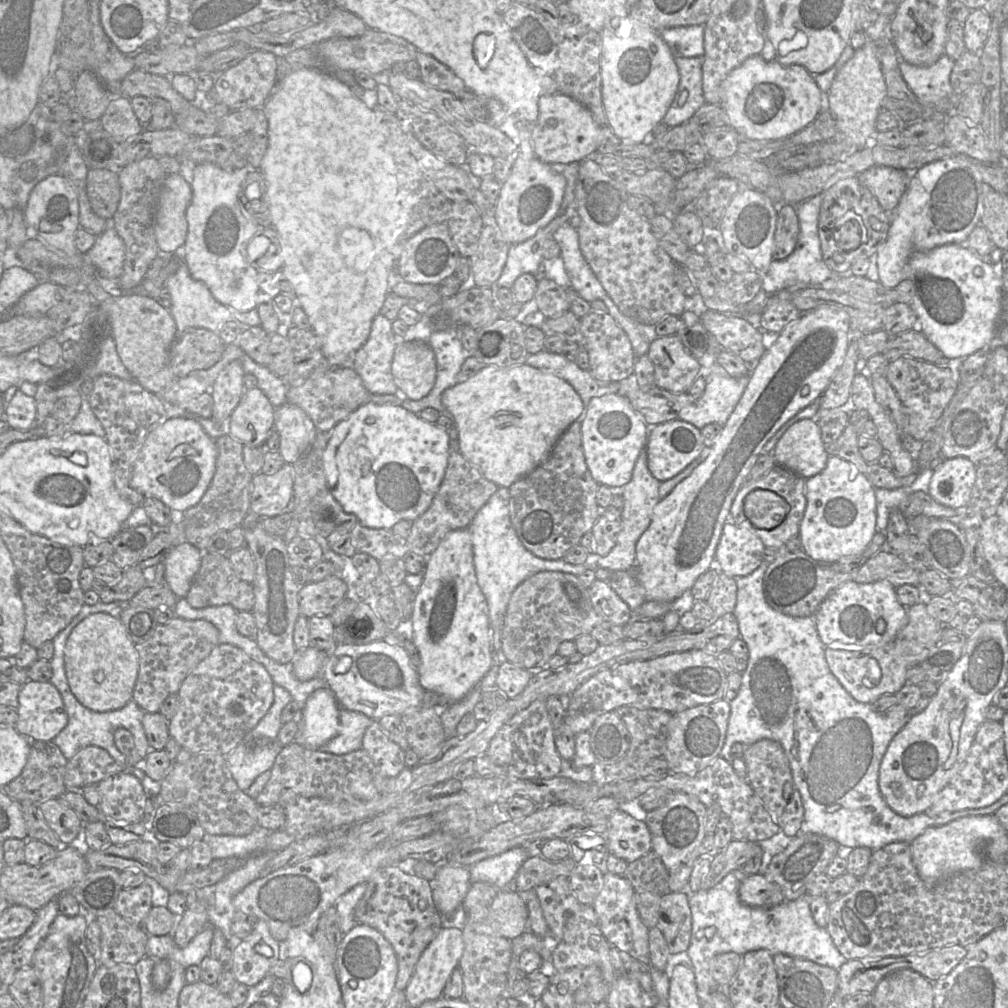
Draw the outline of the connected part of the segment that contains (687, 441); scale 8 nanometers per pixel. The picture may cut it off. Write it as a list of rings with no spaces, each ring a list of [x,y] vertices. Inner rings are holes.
[[[679,418],[658,424],[648,433],[647,466],[660,482],[673,478],[694,461],[705,444],[700,429]]]

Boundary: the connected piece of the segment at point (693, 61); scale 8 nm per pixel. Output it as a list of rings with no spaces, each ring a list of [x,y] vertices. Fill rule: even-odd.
[[[674,56],[680,75],[674,99],[662,122],[669,128],[686,123],[705,103],[702,91],[703,57]]]

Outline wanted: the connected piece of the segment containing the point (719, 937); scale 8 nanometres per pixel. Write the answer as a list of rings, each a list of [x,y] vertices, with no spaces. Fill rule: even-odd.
[[[730,872],[714,887],[689,894],[692,928],[686,952],[691,960],[700,1002],[707,1000],[707,995],[712,991],[725,988],[720,987],[709,972],[710,960],[718,954],[735,952],[743,956],[749,951],[764,949],[772,956],[786,954],[835,970],[839,970],[847,961],[834,945],[827,929],[815,923],[807,895],[793,901],[784,900],[771,908],[750,907],[739,899],[740,883],[733,872]],[[707,927],[715,928],[715,935],[710,940],[704,936]]]

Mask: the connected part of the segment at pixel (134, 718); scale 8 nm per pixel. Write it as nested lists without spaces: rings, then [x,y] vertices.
[[[101,601],[94,605],[84,604],[79,611],[79,613],[72,619],[69,625],[60,631],[52,640],[54,651],[53,657],[50,660],[52,667],[52,676],[50,682],[57,688],[61,697],[63,699],[64,707],[68,715],[68,723],[66,727],[52,740],[52,742],[58,746],[61,750],[63,756],[68,760],[72,758],[80,749],[87,746],[97,746],[106,750],[109,755],[115,760],[115,762],[123,767],[123,771],[131,771],[139,780],[147,780],[146,775],[141,766],[133,767],[128,769],[127,767],[127,757],[121,753],[114,742],[114,732],[118,728],[125,728],[131,732],[134,738],[134,746],[137,750],[139,756],[144,759],[150,750],[150,746],[147,741],[147,737],[142,725],[143,716],[145,711],[143,711],[139,705],[132,699],[123,708],[113,711],[106,712],[95,712],[84,705],[82,705],[70,690],[66,672],[65,672],[65,662],[64,662],[64,651],[67,643],[67,639],[71,634],[72,630],[88,615],[97,612],[106,612],[110,615],[120,615],[123,605],[128,602],[113,602],[113,603],[103,603]]]

